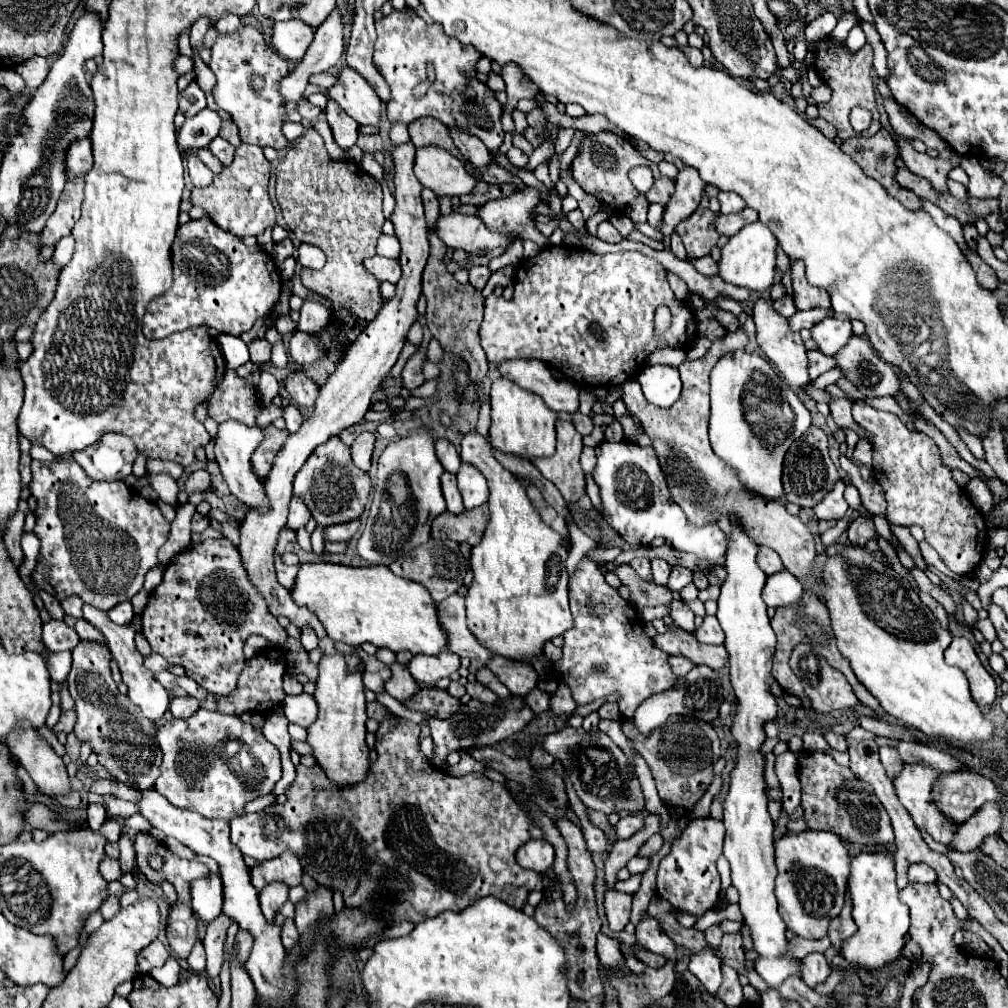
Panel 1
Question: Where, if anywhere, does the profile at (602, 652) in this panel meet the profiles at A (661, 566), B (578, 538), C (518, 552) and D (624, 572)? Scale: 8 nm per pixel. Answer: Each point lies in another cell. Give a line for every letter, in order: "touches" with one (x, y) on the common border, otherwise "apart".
A: apart
B: touches (576, 565)
C: touches (569, 607)
D: touches (632, 605)

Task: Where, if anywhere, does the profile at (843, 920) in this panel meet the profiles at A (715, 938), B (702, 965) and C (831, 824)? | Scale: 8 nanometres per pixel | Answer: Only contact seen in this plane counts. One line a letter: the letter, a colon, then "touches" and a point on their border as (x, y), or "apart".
A: apart
B: apart
C: apart

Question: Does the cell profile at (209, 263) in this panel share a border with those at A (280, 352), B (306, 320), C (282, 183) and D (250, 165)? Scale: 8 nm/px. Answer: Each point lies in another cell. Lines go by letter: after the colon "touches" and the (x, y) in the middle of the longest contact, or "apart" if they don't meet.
A: apart
B: apart
C: apart
D: touches (223, 229)

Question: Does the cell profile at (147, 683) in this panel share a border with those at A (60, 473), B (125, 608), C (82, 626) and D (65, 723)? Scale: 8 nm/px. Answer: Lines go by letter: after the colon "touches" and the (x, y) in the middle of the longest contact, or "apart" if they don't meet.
A: touches (94, 606)
B: touches (116, 622)
C: touches (96, 628)
D: apart

